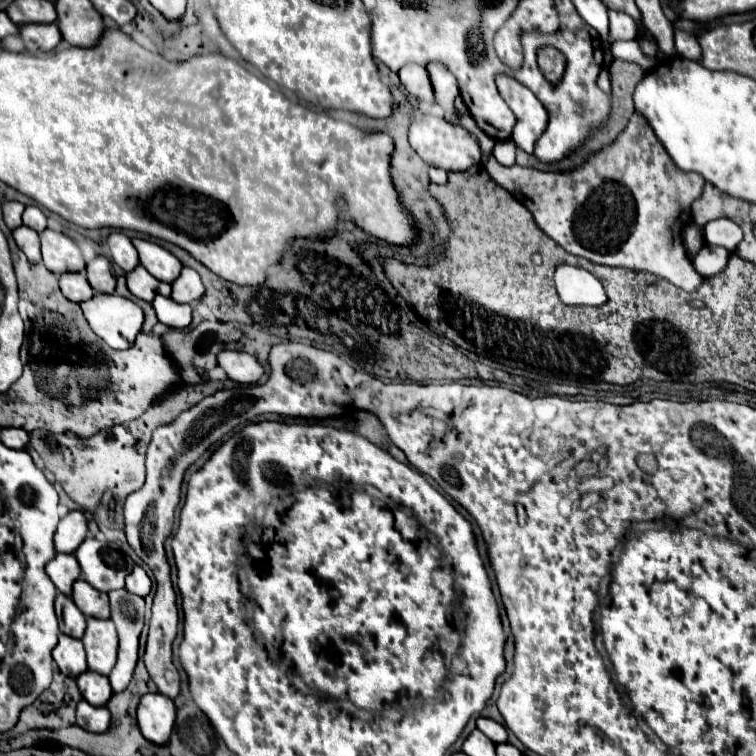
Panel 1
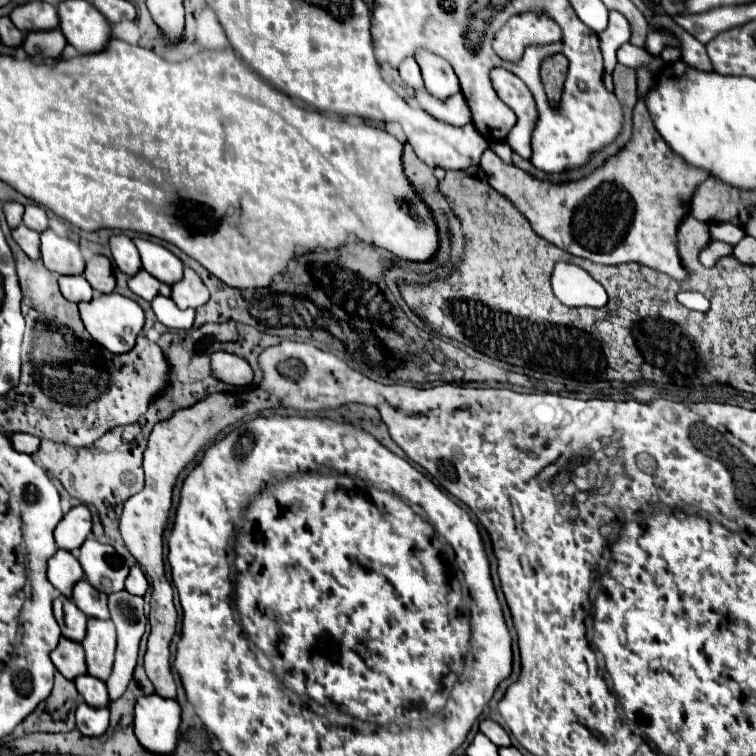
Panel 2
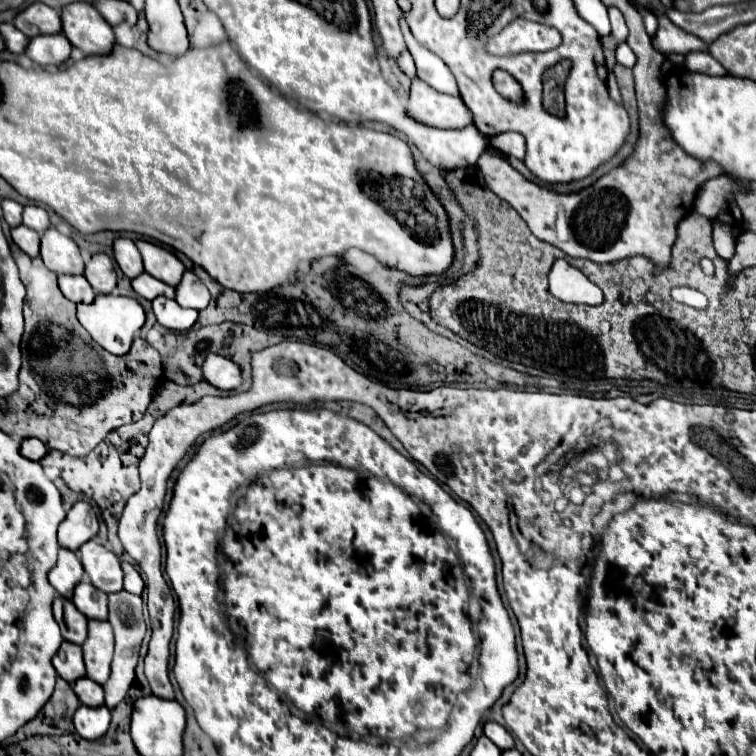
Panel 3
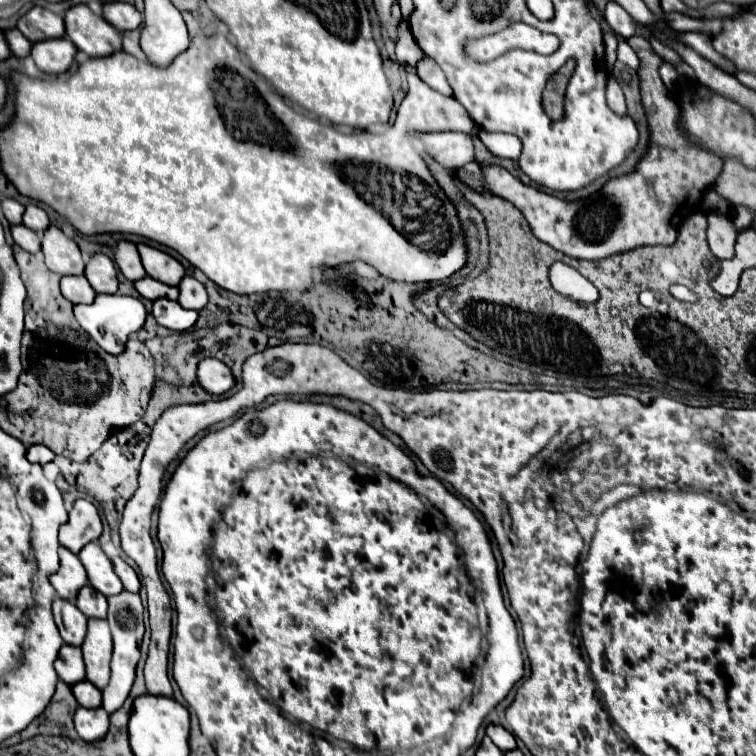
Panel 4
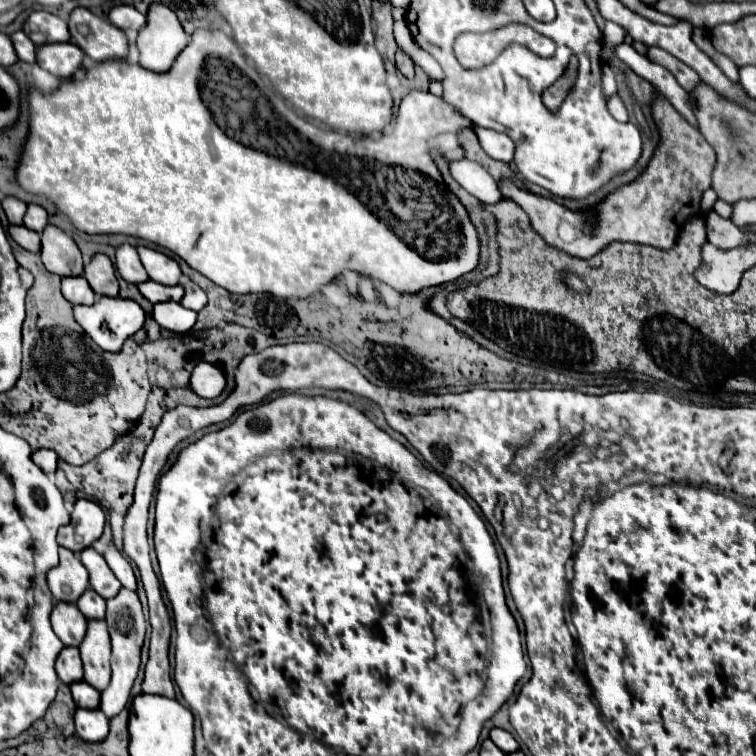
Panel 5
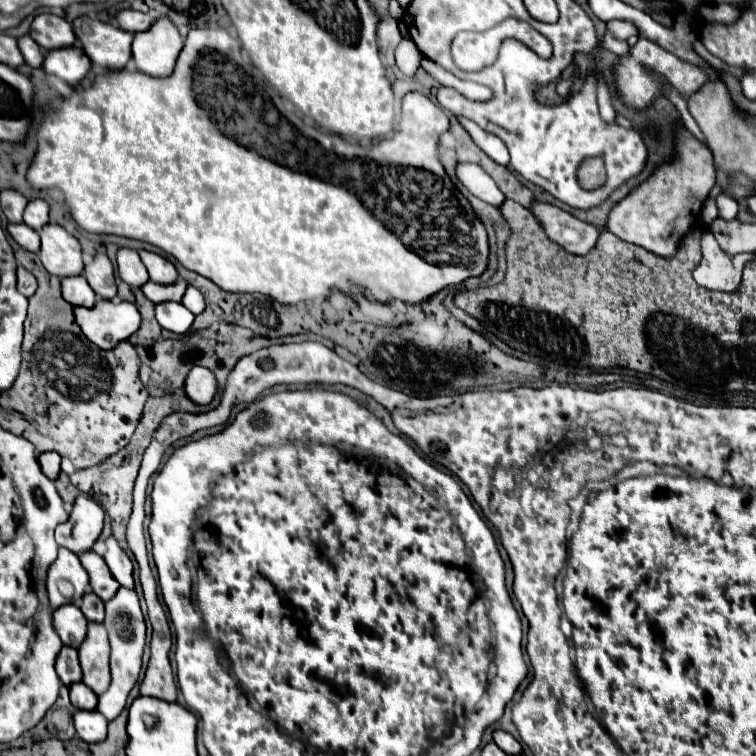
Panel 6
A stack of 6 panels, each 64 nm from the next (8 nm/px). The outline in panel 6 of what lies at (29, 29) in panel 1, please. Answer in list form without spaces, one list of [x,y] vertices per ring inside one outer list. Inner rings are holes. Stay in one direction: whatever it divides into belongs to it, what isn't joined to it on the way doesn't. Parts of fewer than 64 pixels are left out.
[[[76,46],[54,48],[54,50],[46,50],[42,70],[58,76],[70,86],[76,86],[90,72],[90,58],[84,54],[80,46],[78,48]]]

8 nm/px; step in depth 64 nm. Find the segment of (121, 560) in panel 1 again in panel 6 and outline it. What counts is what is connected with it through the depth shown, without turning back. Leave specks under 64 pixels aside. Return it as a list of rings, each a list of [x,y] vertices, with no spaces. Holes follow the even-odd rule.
[[[88,550],[80,556],[80,562],[84,564],[84,568],[90,576],[90,586],[94,590],[94,594],[98,594],[104,602],[110,600],[118,592],[120,584],[116,584],[116,580],[112,576],[110,568],[106,566],[104,558],[98,556],[94,550]]]

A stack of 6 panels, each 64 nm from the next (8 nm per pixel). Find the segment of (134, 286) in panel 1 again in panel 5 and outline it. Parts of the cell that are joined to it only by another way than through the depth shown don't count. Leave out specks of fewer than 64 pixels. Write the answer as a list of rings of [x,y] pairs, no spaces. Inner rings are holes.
[[[146,280],[146,282],[138,284],[138,290],[152,304],[156,304],[156,302],[168,302],[168,300],[180,302],[180,298],[184,294],[184,290],[182,290],[180,284],[178,286],[164,286],[164,284],[158,284],[154,280]]]

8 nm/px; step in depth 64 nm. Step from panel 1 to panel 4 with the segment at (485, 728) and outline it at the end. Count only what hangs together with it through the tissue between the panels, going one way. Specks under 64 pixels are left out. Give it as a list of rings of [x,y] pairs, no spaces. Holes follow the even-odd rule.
[[[488,724],[486,726],[486,734],[490,736],[490,740],[502,750],[502,752],[508,752],[508,750],[514,750],[516,748],[516,738],[502,726],[498,724]]]

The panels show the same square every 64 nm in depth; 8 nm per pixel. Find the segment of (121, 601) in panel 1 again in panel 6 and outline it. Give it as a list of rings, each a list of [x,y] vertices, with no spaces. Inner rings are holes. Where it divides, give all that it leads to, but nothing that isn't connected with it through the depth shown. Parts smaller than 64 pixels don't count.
[[[120,588],[116,592],[116,596],[112,600],[108,600],[106,614],[108,616],[104,620],[104,626],[108,630],[110,646],[112,646],[112,654],[110,654],[112,684],[104,694],[100,694],[96,710],[102,712],[108,720],[114,720],[124,710],[126,698],[128,698],[130,690],[134,688],[134,684],[138,680],[138,674],[140,674],[142,652],[144,652],[144,644],[146,644],[146,622],[144,622],[144,614],[142,614],[140,600],[138,600],[136,592],[128,590],[128,588]]]

